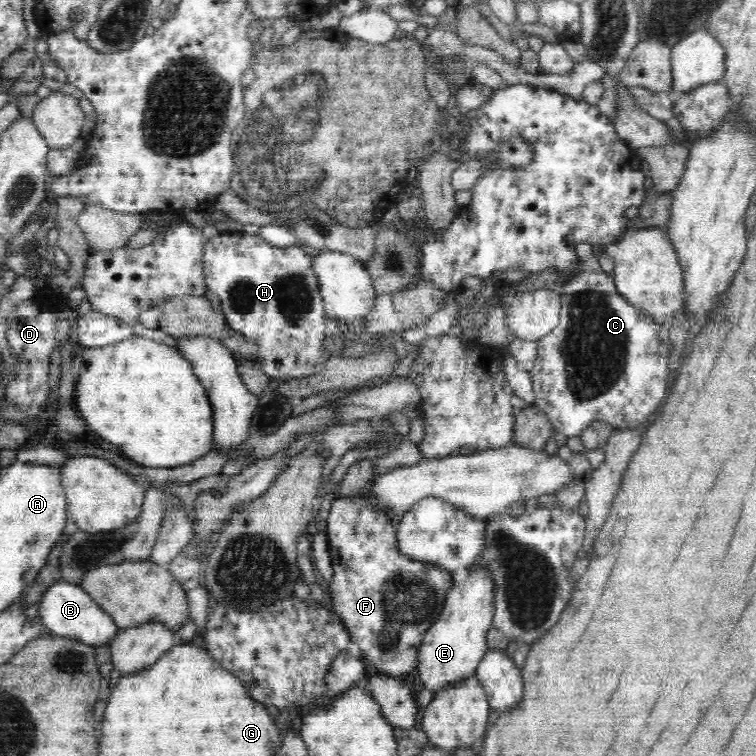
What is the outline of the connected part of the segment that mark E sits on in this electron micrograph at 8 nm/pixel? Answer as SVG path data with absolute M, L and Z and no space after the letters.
M471 566L455 578L454 587L434 624L424 633L417 657L418 674L432 692L442 692L474 676L487 647L486 634L493 626L493 583L489 574Z

